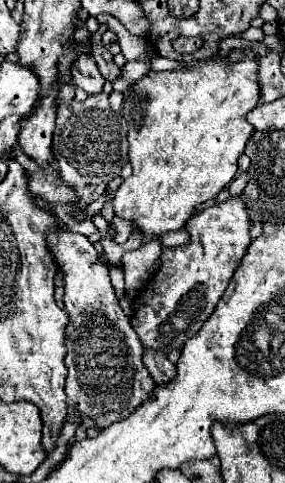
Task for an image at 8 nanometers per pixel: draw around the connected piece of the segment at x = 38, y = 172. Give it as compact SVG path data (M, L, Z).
M16 151L16 159L18 159L18 163L24 163L24 169L28 171L28 175L30 175L28 187L34 195L42 197L48 203L60 203L60 201L74 203L74 199L76 199L74 191L70 191L70 187L66 187L62 183L60 175L54 167L38 167L20 151Z

